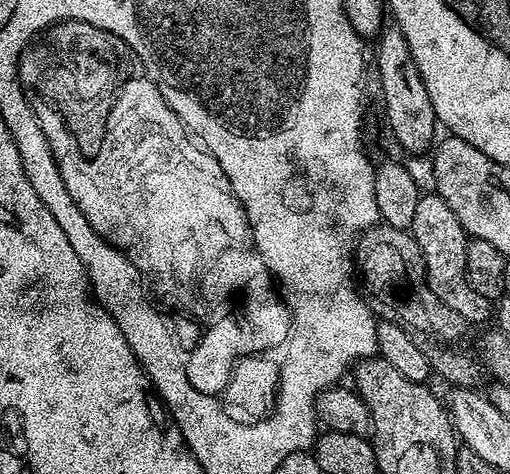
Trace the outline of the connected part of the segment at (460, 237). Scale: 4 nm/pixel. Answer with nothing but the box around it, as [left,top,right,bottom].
[411,195,494,327]

